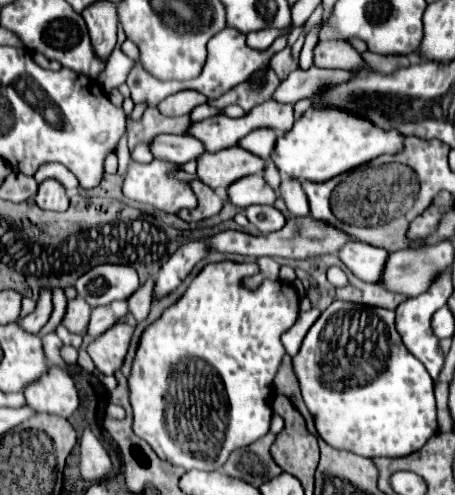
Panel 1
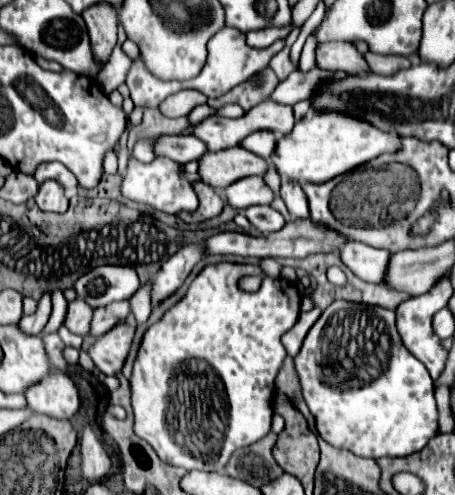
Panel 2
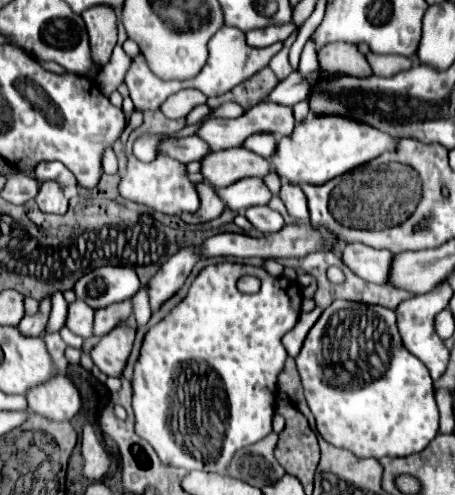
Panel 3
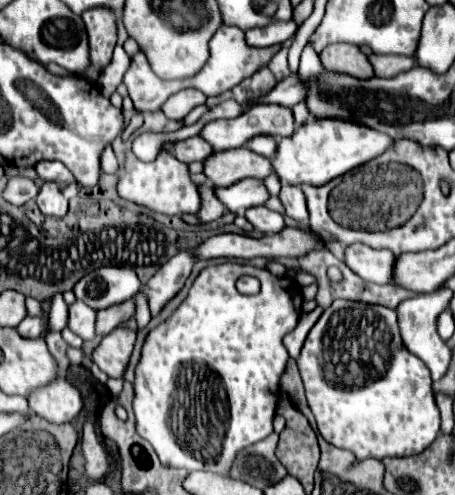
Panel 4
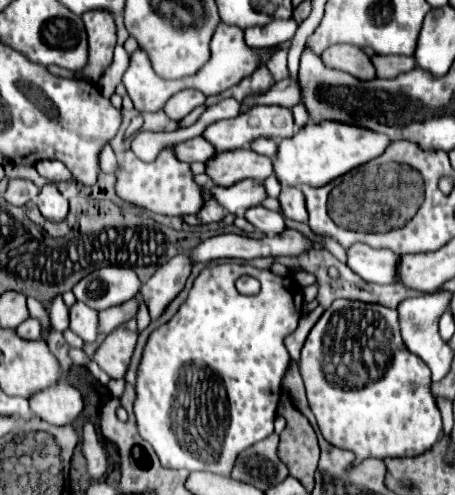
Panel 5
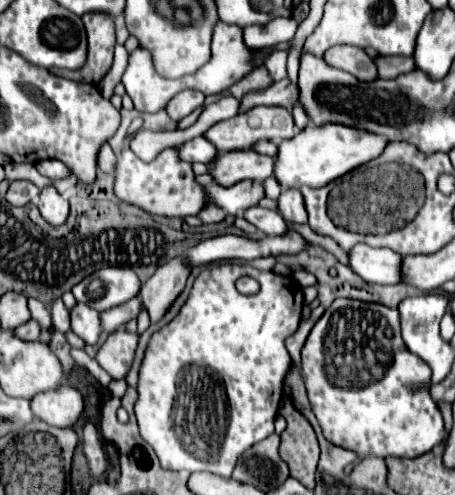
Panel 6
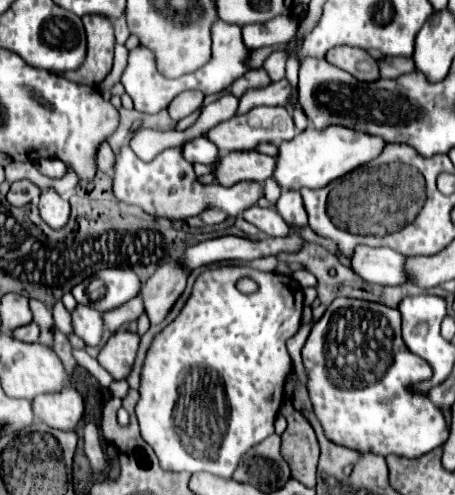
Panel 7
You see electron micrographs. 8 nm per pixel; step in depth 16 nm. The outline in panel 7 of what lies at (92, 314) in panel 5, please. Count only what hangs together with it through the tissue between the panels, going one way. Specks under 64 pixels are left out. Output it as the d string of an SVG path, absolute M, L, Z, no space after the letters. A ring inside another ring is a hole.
M78 306L72 312L72 322L76 336L80 336L86 342L86 346L100 346L104 334L104 322L100 312L88 306Z

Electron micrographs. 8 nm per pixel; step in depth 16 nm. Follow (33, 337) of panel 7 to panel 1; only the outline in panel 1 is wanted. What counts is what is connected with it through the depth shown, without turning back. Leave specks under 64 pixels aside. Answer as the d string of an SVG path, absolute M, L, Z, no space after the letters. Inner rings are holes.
M44 290L44 292L40 294L40 298L38 298L36 310L34 310L32 314L24 316L24 318L20 320L20 326L22 326L26 332L30 332L30 334L38 334L38 332L42 330L42 326L48 322L50 314L52 314L52 292L50 292L50 290Z

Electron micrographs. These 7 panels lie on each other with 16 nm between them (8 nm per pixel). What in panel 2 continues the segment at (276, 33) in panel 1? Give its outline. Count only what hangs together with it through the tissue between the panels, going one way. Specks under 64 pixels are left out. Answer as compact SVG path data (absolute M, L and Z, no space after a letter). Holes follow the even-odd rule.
M286 24L286 26L270 26L270 28L262 28L262 30L252 30L246 34L248 46L252 48L268 48L270 44L274 44L276 40L288 38L288 34L294 30L294 24Z

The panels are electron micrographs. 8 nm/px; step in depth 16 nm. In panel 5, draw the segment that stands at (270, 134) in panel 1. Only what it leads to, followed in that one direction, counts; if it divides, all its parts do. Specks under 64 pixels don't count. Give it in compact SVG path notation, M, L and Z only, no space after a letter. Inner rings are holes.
M260 138L260 140L256 140L256 142L252 142L252 146L250 146L254 152L258 152L258 154L266 154L266 156L270 156L270 158L274 158L276 156L276 142L274 140L266 140L266 138Z

